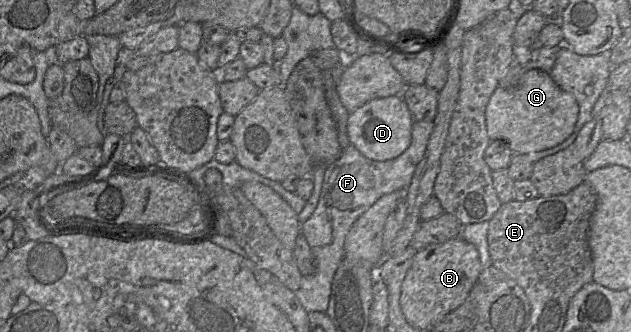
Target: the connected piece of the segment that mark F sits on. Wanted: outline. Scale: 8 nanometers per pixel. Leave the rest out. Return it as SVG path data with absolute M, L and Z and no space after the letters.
M434 121L414 122L410 146L395 159L371 160L353 145L349 145L344 148L338 160L326 166L317 207L311 217L301 225L301 234L306 238L316 259L315 273L302 276L301 285L294 292L307 313L326 312L332 280L344 258L345 240L352 225L382 196L407 190L415 169L425 154L433 127Z

